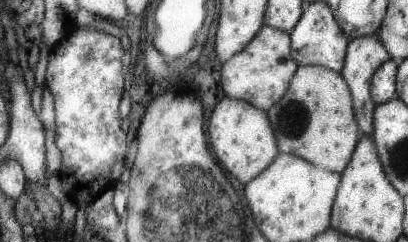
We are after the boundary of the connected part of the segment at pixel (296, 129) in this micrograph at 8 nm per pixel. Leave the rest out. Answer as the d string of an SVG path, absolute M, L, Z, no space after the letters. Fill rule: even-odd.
M299 65L293 75L289 94L269 109L268 117L276 132L280 153L297 155L315 166L334 173L348 168L360 142L360 127L353 110L351 87L341 73L324 66Z

